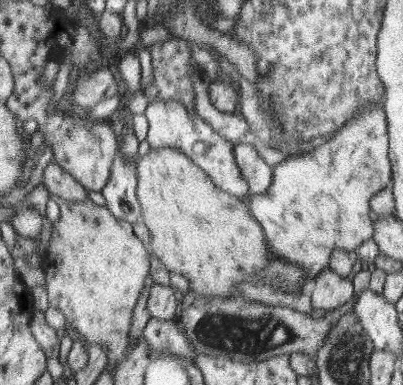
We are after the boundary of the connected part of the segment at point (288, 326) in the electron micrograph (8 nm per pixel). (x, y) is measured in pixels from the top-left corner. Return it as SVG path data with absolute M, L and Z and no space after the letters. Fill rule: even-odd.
M190 290L182 300L180 319L197 354L226 357L242 363L258 363L295 352L313 357L325 345L327 334L340 316L352 310L357 298L355 293L344 305L313 319L310 314L290 307L268 306L238 298L200 297Z

